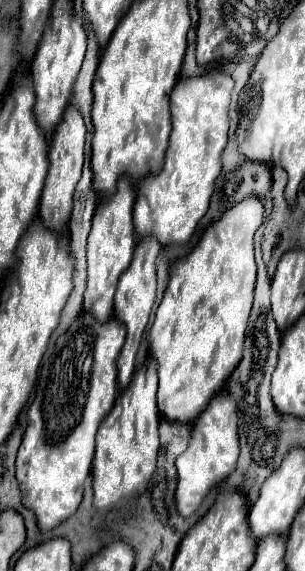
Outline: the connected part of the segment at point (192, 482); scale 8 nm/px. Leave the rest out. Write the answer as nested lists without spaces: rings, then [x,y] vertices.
[[[218,392],[210,406],[196,418],[190,444],[184,454],[178,456],[178,488],[176,488],[176,508],[180,516],[190,516],[202,504],[204,496],[210,492],[212,486],[222,482],[234,468],[238,460],[238,412],[236,402],[228,392]]]

